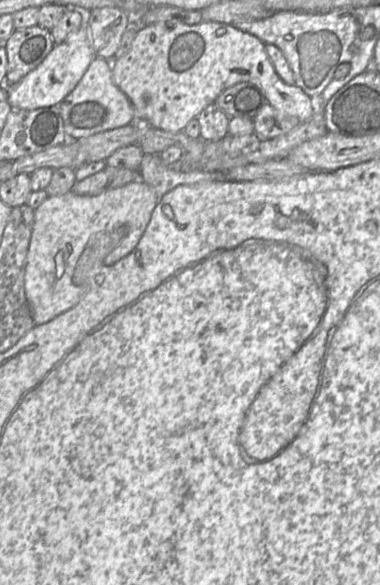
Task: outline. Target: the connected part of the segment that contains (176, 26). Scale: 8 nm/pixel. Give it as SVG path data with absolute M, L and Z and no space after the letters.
M203 20L200 24L196 25L187 25L184 23L154 23L151 25L141 25L140 30L137 32L132 42L129 52L115 60L110 59L108 61L112 63L113 82L127 96L133 105L136 121L142 121L145 125L162 131L172 133L183 131L186 125L191 120L195 119L207 106L214 104L216 98L224 90L240 82L251 82L259 86L264 92L267 104L285 116L294 116L298 118L301 123L308 121L313 116L311 98L300 87L296 85L288 85L278 76L266 53L265 43L249 33L236 29L231 24Z

